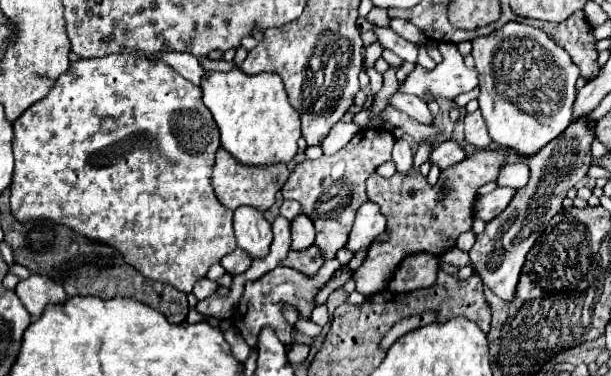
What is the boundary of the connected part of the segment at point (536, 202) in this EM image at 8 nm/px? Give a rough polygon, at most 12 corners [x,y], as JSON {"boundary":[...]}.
{"boundary":[[572,121],[530,181],[476,235],[470,261],[512,299],[528,251],[592,165],[594,123]]}

